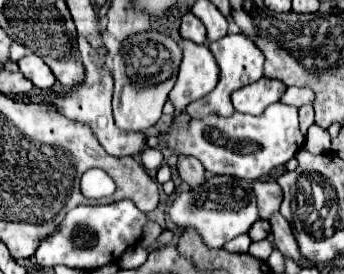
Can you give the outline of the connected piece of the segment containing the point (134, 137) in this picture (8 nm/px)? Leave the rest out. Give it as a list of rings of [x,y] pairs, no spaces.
[[[79,36],[79,50],[83,56],[83,64],[85,64],[85,82],[75,86],[71,92],[59,92],[55,94],[55,98],[51,100],[51,104],[55,104],[59,108],[61,114],[65,114],[71,120],[79,120],[79,122],[87,122],[93,130],[95,136],[99,138],[101,146],[113,154],[113,156],[135,156],[141,154],[141,150],[145,148],[145,138],[141,136],[141,132],[131,132],[131,130],[121,130],[115,126],[113,114],[111,114],[111,94],[113,94],[113,76],[111,76],[111,68],[107,66],[105,56],[101,56],[87,38]]]

